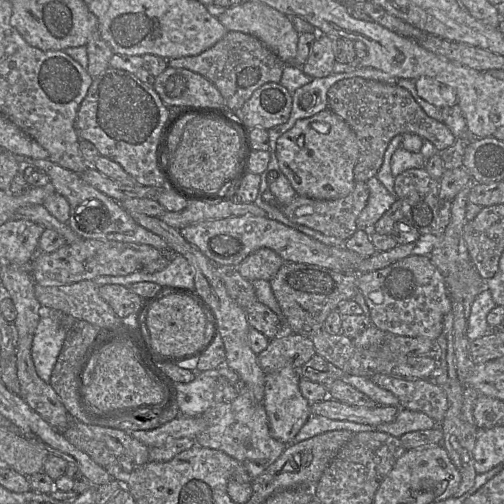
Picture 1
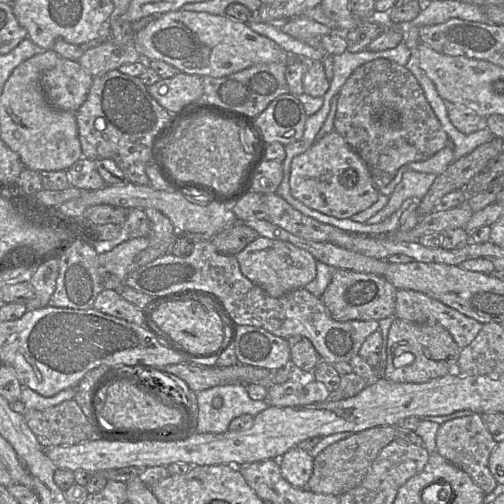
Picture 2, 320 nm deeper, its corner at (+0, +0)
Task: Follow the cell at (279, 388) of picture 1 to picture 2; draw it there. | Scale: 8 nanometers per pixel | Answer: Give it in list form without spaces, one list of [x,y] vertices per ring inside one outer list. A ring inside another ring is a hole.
[[[294,447],[283,454],[278,463],[282,477],[297,488],[305,489],[313,472],[313,457],[308,451]]]

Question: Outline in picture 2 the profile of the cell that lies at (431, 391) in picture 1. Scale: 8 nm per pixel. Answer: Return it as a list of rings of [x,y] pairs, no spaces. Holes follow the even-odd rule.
[[[481,414],[455,418],[440,424],[436,435],[436,450],[447,461],[466,472],[472,480],[483,490],[490,494],[498,483],[489,469],[489,457],[497,442],[487,429]]]

